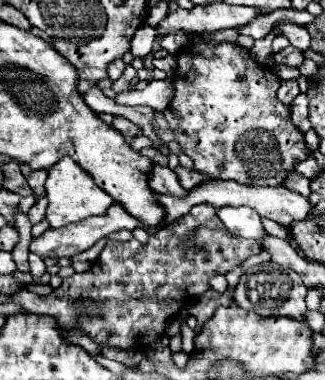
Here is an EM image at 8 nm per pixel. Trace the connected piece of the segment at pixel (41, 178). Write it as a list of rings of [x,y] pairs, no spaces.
[[[21,163],[21,173],[25,175],[25,179],[27,179],[29,187],[35,191],[35,195],[43,197],[45,195],[45,187],[43,185],[45,185],[45,179],[47,179],[47,171],[45,169],[33,169],[33,167]]]

